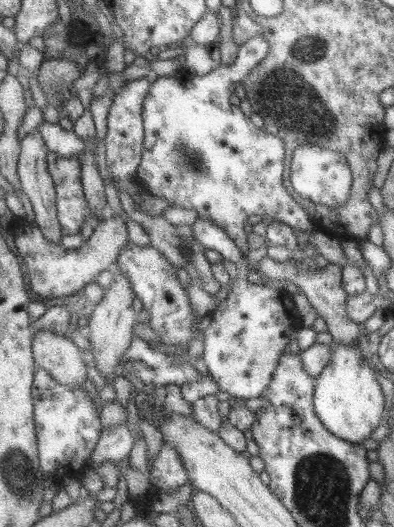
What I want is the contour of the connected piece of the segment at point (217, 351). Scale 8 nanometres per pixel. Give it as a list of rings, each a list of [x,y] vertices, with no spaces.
[[[196,219],[189,226],[192,237],[204,250],[218,252],[223,260],[234,263],[238,271],[238,278],[229,285],[226,299],[212,311],[212,321],[202,329],[202,361],[220,392],[226,392],[240,402],[261,397],[271,380],[280,352],[287,349],[289,335],[302,327],[293,299],[291,295],[280,291],[277,285],[248,283],[245,254],[234,246],[223,229],[205,219]]]

